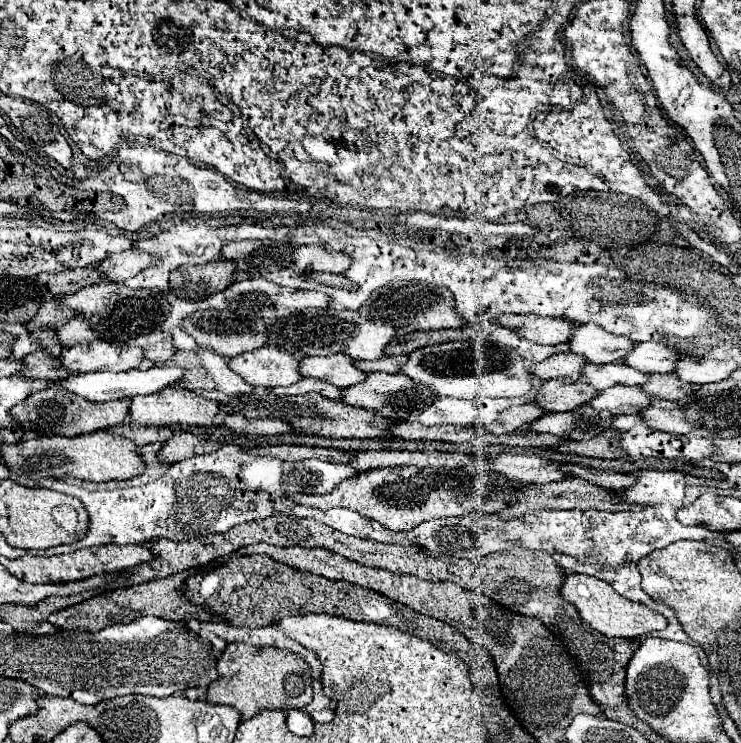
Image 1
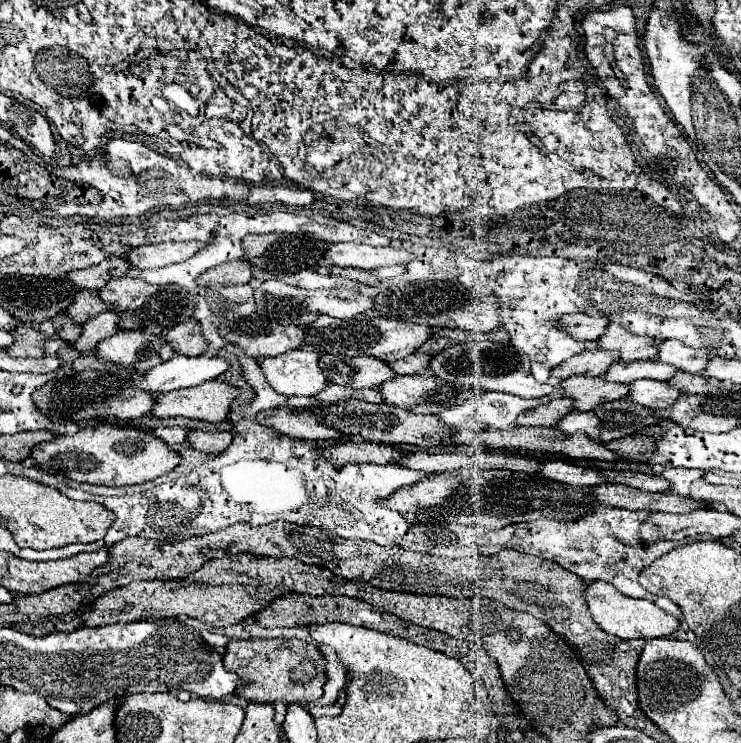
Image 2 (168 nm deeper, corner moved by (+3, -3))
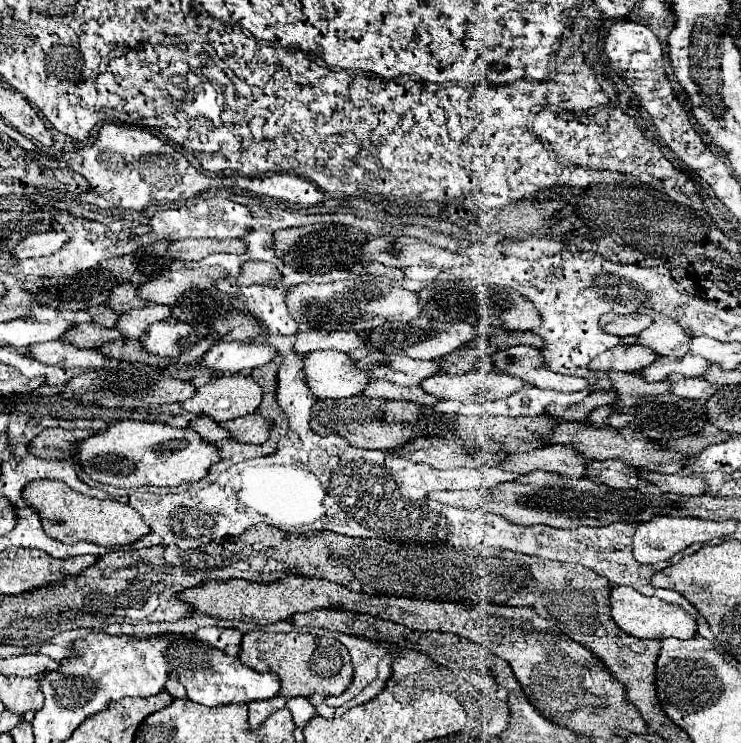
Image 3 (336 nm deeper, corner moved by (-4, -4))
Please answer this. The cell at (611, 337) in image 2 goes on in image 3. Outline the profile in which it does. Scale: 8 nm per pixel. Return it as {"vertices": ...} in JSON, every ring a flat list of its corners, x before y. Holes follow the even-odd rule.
{"vertices":[[647,312,653,318,653,324,639,334,639,344,653,348,661,356,681,358,689,352,689,342,693,338,691,332,679,328,679,324,671,318,661,316,659,312]]}

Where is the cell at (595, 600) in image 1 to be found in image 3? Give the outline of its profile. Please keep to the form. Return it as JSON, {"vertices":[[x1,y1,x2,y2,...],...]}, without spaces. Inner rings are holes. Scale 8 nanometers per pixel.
{"vertices":[[615,586,611,590,611,616,623,632,637,638,663,640,675,636,687,640,697,636,697,620,691,614,687,614,681,606,663,602,659,598,643,596,631,586]]}

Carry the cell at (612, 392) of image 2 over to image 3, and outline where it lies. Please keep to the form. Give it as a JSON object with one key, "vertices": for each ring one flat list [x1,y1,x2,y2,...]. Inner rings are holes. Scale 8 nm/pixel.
{"vertices":[[609,372,611,384,619,394,619,406,633,406,643,396,659,396,671,392,671,382,647,382,639,372]]}

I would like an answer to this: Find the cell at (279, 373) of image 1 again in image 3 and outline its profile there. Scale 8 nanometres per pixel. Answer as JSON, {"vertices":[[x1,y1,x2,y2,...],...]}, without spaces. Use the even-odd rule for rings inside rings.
{"vertices":[[335,350,307,354,303,378,311,392,321,400,357,396,371,382,367,372,357,368,357,362,349,354]]}

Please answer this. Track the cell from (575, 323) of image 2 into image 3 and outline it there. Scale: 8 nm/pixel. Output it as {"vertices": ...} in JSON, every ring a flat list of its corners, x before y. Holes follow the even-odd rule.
{"vertices":[[605,314,605,316,601,316,599,324,609,334,629,336,629,334,639,334,645,328,649,328,649,324,653,324,653,320,649,316,645,316,645,314,627,314,627,316]]}

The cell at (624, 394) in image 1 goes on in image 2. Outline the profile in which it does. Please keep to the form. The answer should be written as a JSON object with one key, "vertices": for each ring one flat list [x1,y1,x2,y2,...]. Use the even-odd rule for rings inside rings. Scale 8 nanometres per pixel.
{"vertices":[[650,379,632,381,628,387,630,387,630,391,626,395,628,401,634,401,648,409,666,409,680,395,678,389,674,389,666,383,660,383,660,381,650,381]]}

